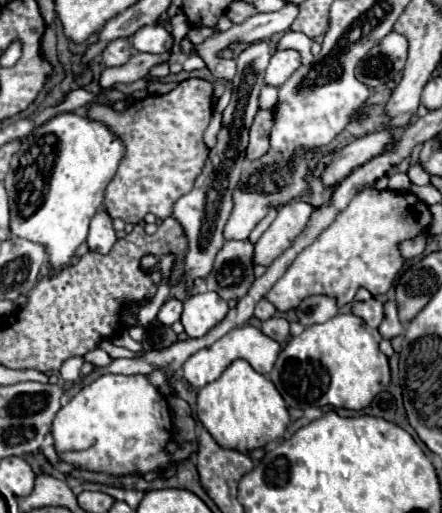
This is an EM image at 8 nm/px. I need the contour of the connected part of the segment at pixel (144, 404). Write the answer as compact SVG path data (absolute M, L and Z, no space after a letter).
M102 375L94 379L58 411L52 423L58 455L88 449L88 457L66 457L66 461L80 469L112 475L148 473L166 467L170 457L162 451L170 435L172 419L168 403L144 375Z

